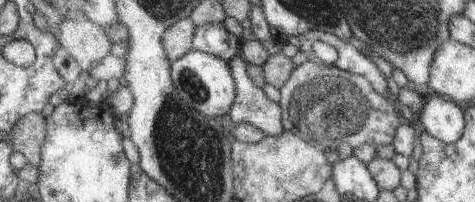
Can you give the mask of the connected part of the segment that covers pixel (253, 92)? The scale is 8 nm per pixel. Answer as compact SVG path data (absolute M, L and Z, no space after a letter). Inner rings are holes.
M241 54L229 60L237 82L237 99L227 120L230 126L249 122L263 130L267 136L279 137L286 132L283 123L283 106L268 100L266 92L254 84L249 65Z

